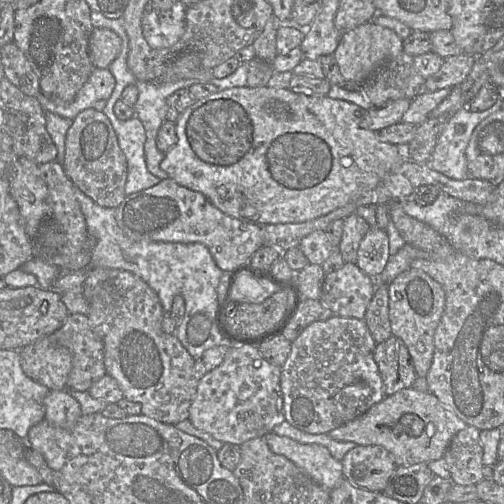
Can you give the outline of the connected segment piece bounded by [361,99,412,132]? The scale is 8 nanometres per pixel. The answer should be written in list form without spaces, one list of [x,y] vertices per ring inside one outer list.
[[[398,99],[387,101],[382,105],[373,106],[366,112],[361,127],[378,132],[383,128],[401,122],[403,114],[407,111],[412,100]]]

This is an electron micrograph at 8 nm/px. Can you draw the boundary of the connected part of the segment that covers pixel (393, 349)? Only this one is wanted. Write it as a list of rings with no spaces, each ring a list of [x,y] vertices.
[[[392,335],[386,341],[377,344],[374,360],[386,396],[413,386],[417,375],[409,351],[400,338]]]

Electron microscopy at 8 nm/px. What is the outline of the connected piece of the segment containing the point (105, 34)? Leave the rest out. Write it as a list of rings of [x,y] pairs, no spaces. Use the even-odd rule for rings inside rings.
[[[94,28],[89,38],[89,57],[94,68],[106,69],[119,56],[121,39],[112,30]]]

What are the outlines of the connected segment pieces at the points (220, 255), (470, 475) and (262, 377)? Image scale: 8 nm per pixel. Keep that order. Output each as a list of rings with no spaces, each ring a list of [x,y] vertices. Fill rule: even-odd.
[[[170,178],[126,196],[117,207],[116,220],[122,232],[135,241],[203,244],[224,273],[247,264],[253,254],[264,245],[262,226],[242,222],[224,214],[203,194],[180,186]]]
[[[468,426],[451,440],[443,458],[456,485],[477,485],[484,479],[480,430]]]
[[[231,345],[223,362],[200,379],[195,399],[190,406],[189,420],[196,428],[223,443],[241,445],[247,440],[264,437],[285,421],[280,376],[281,367],[264,359],[259,346]]]

